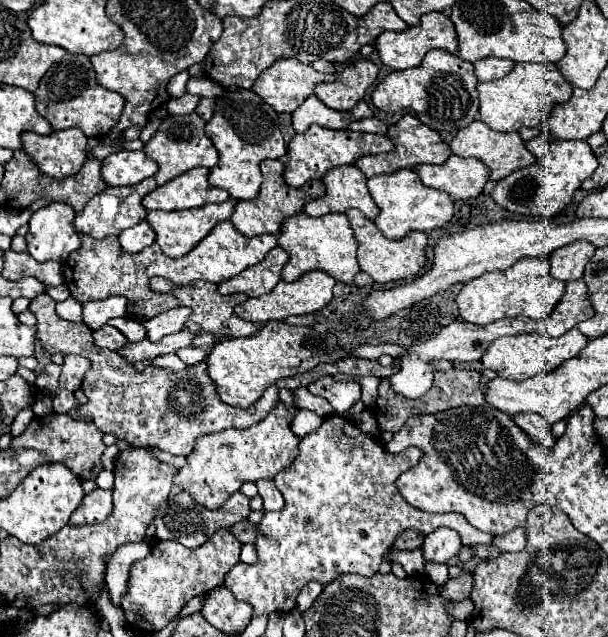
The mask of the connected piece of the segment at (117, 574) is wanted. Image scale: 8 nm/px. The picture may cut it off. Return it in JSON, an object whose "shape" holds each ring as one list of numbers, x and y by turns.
{"shape":[[140,541,140,543,126,543,122,545,118,551,114,551,112,555,106,555,106,573,104,573,104,581,110,589,110,601,118,607,120,599,124,595,124,587,128,583,128,571,130,565,136,559,142,559,144,555,148,555,148,543]]}

